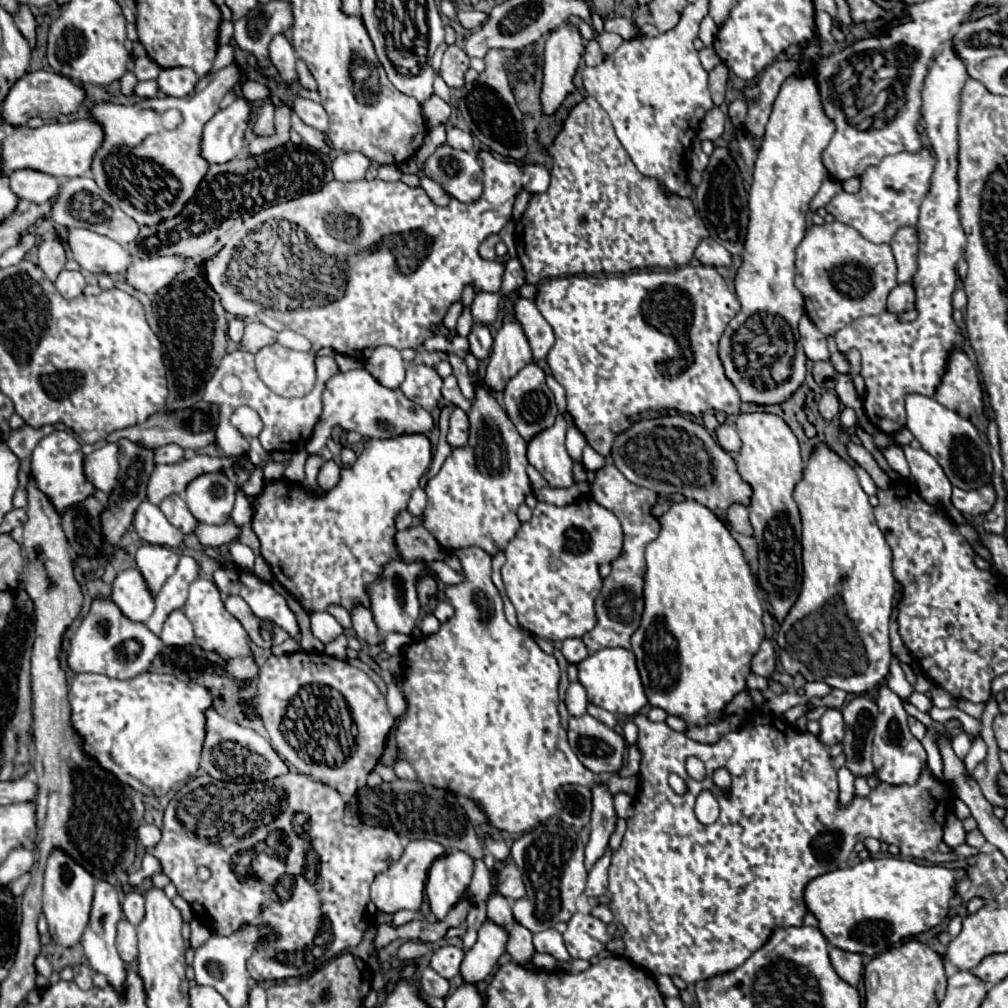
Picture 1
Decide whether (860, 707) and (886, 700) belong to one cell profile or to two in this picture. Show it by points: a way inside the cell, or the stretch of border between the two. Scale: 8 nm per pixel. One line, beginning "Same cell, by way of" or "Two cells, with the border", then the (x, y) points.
Two cells, with the border (873, 696), (873, 699), (878, 706), (878, 716), (876, 719), (876, 728), (874, 729), (874, 738), (872, 745), (872, 763), (874, 766), (874, 774)

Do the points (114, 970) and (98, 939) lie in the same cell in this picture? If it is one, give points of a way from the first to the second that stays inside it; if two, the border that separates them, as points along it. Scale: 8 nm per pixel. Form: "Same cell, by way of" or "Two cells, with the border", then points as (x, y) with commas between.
Same cell, by way of (107, 965)

